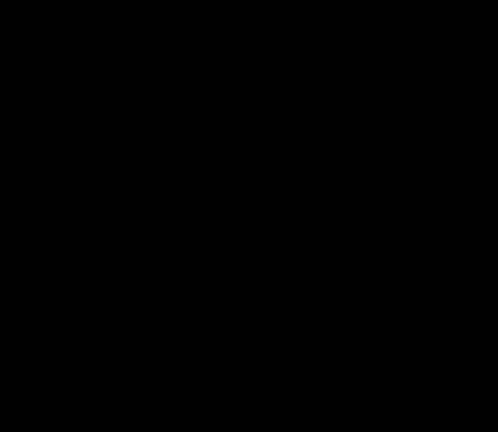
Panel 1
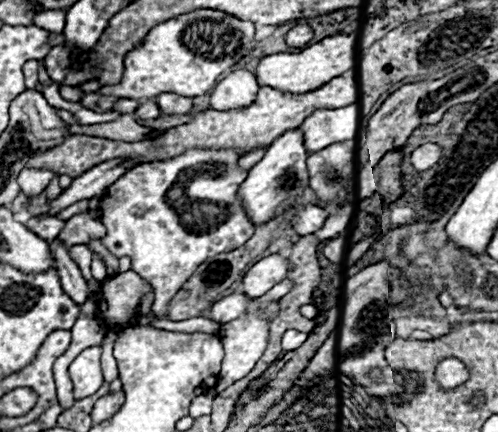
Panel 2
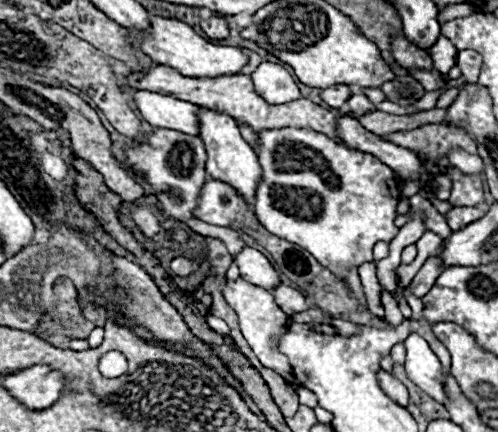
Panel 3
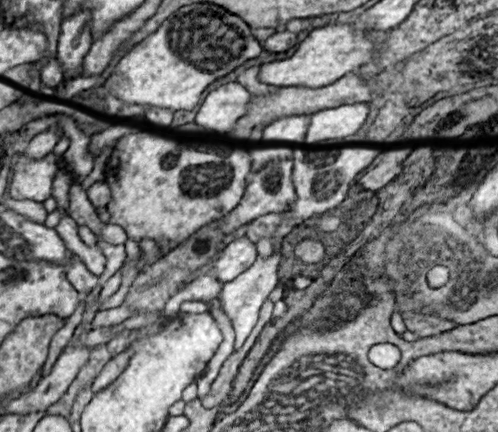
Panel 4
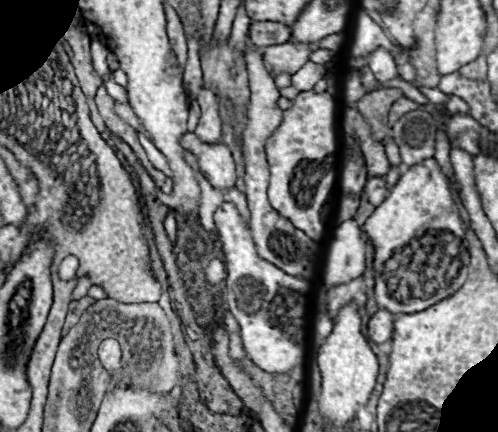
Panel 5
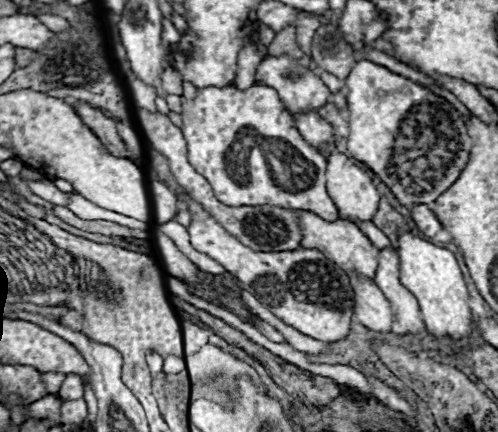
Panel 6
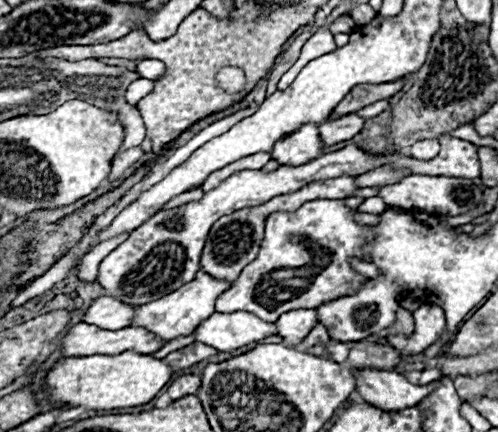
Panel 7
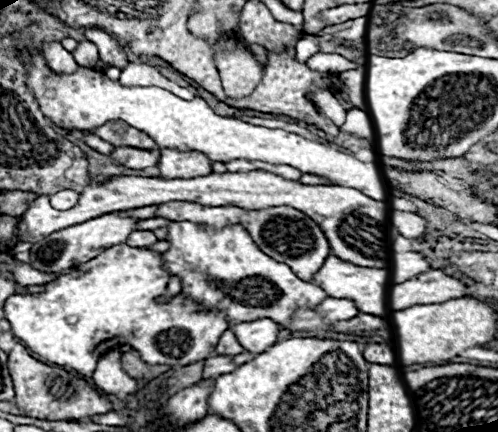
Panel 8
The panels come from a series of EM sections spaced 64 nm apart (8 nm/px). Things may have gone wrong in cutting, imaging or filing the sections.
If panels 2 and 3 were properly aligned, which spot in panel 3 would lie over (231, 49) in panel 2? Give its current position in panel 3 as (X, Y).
(281, 37)

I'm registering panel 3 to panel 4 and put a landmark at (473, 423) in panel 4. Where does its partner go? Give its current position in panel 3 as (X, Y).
(25, 431)

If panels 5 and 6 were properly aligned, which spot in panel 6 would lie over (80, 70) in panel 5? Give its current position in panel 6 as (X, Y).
(26, 205)

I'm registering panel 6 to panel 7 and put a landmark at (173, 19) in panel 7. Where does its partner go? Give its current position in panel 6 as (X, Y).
(101, 350)

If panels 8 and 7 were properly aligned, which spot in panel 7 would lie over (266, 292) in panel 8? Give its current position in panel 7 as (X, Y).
(270, 290)

